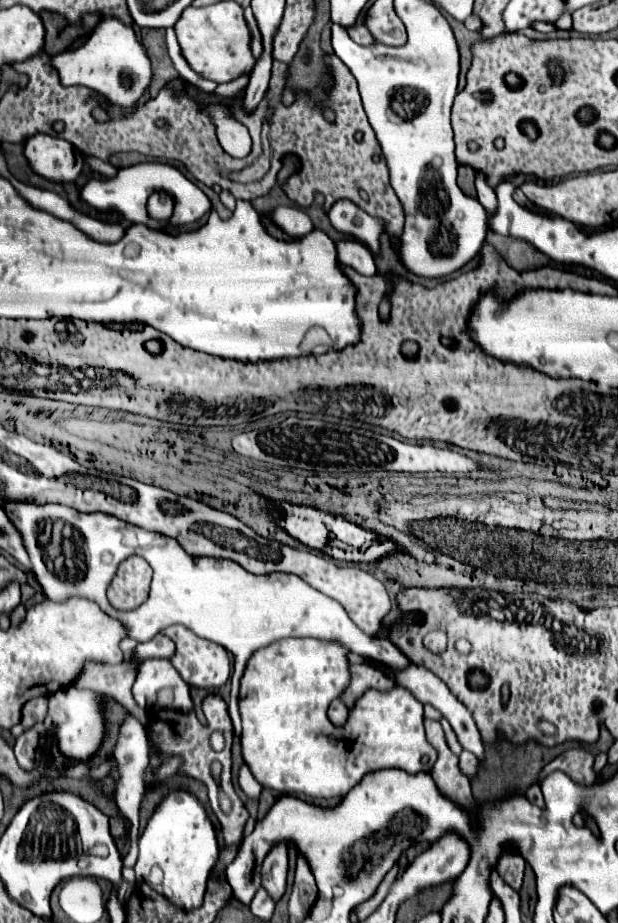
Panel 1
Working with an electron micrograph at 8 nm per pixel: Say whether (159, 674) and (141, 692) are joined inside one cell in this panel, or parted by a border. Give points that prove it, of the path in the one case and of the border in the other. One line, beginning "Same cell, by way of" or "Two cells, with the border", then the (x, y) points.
Same cell, by way of (155, 682)

